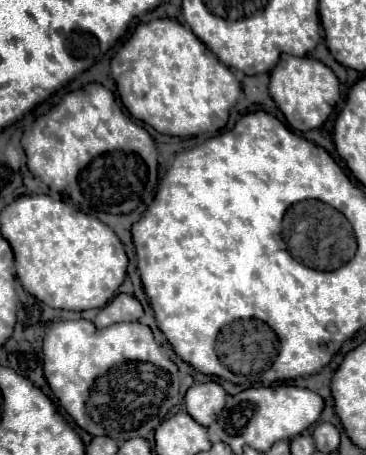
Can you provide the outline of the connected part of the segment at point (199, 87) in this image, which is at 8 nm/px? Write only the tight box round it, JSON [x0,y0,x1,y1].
[111,17,241,137]

